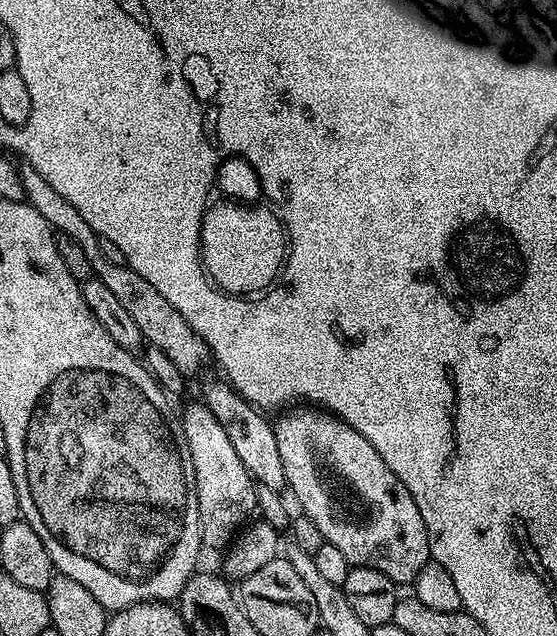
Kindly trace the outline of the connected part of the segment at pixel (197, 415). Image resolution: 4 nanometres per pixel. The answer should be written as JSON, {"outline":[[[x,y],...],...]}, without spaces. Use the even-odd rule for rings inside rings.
{"outline":[[[203,401],[191,403],[185,411],[180,411],[179,417],[191,460],[195,464],[202,543],[206,547],[228,547],[257,510],[257,486],[252,475],[243,466],[243,461],[239,460],[234,445],[228,439],[225,426],[212,415]]]}

